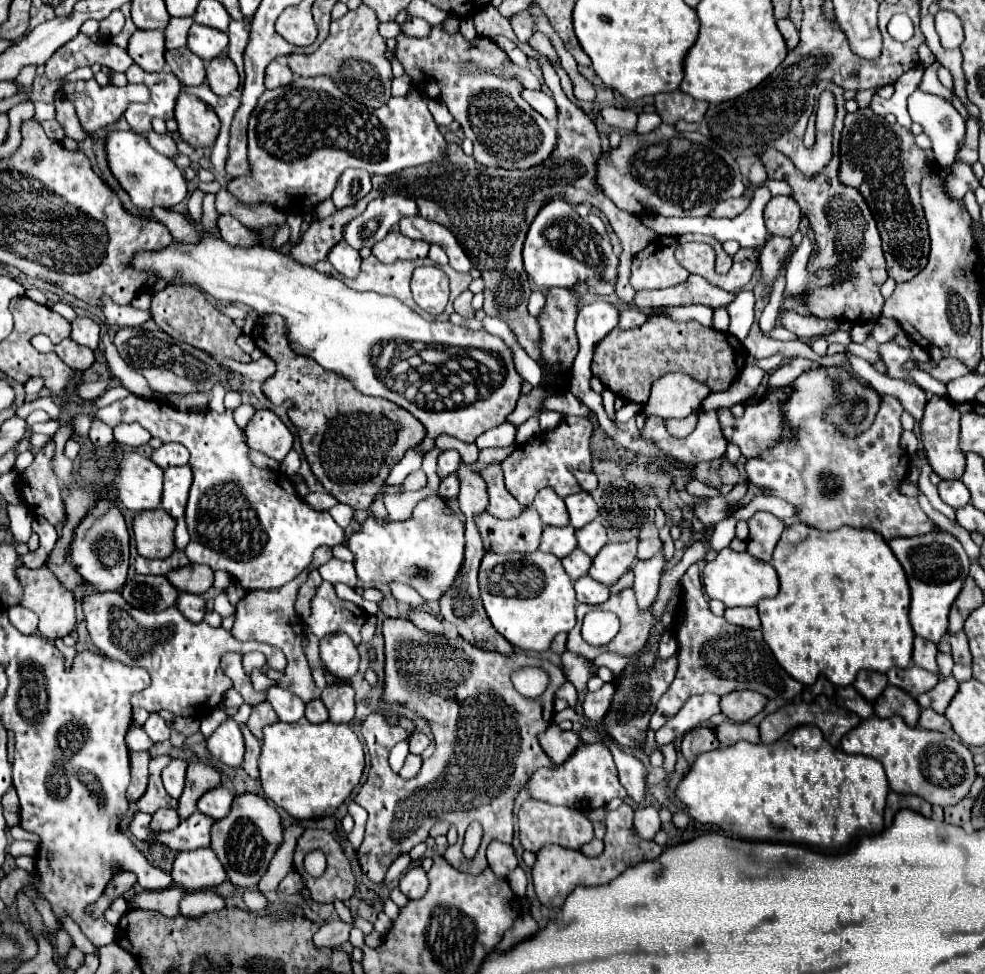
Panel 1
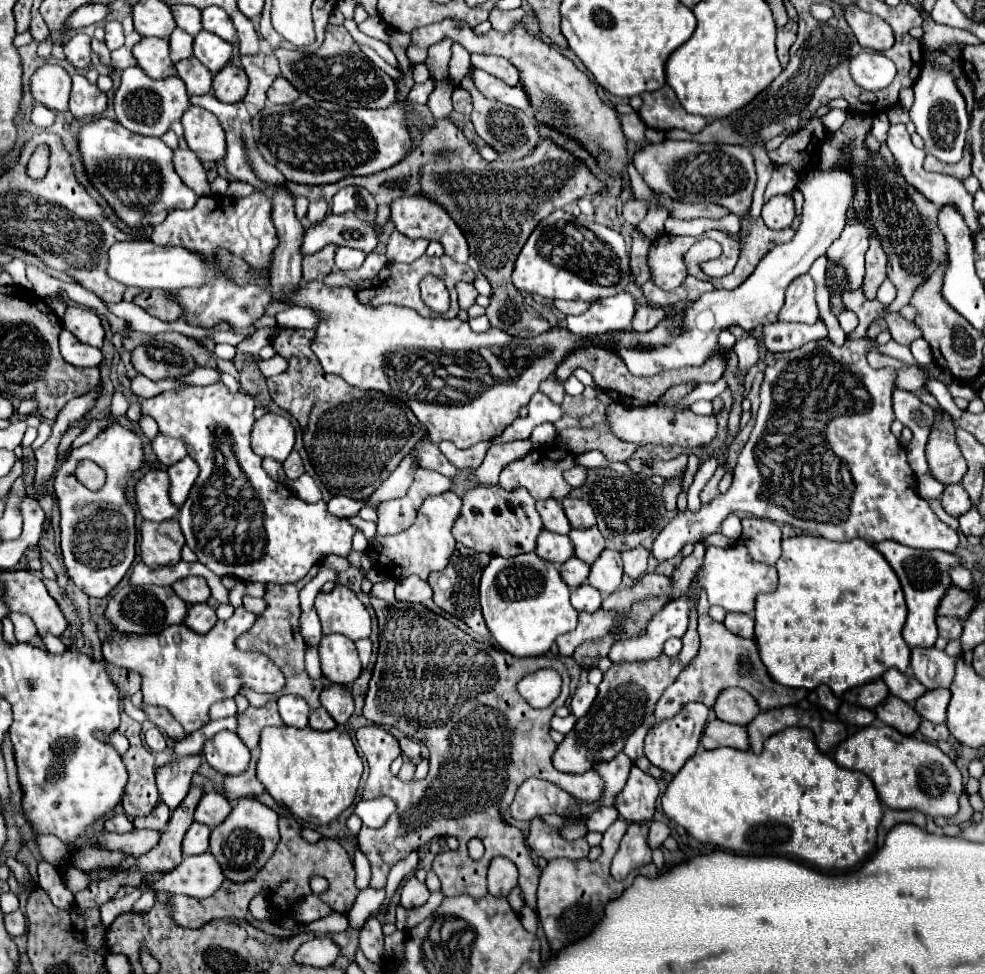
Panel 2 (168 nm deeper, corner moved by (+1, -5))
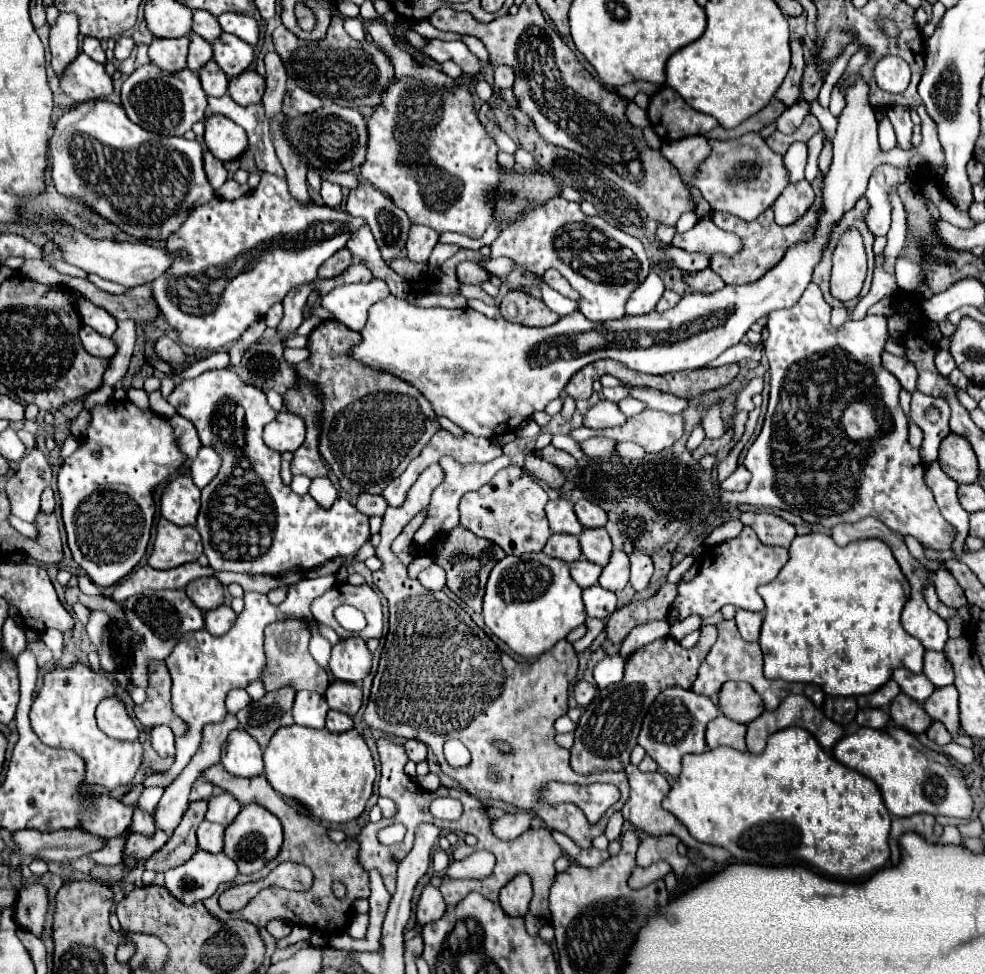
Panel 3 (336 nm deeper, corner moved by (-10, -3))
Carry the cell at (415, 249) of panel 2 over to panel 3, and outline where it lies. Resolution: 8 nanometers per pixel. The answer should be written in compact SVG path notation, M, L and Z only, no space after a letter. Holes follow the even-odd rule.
M414 224L410 230L410 236L408 236L408 242L406 242L406 256L412 262L426 264L436 242L438 242L438 232L434 232L428 226Z

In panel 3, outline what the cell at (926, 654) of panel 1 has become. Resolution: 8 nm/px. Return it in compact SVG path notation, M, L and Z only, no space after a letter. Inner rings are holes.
M926 650L924 654L924 676L938 688L954 684L954 674L950 662L944 658L944 652Z

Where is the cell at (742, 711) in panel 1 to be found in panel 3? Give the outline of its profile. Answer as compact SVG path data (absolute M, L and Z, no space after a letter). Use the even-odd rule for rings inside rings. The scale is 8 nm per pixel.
M726 682L720 688L718 708L726 718L740 724L748 724L764 712L762 698L746 682Z

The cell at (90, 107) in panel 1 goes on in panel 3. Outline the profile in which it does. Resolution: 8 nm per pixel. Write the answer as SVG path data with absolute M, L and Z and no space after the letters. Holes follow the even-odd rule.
M80 52L66 66L64 74L60 74L60 88L74 102L84 102L88 98L106 98L112 94L112 78L106 74L102 64Z

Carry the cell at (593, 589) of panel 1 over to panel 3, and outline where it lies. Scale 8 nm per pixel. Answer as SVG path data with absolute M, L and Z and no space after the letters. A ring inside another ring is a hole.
M598 584L586 588L582 596L584 596L584 604L586 604L586 614L590 618L606 620L616 610L616 594L604 590Z

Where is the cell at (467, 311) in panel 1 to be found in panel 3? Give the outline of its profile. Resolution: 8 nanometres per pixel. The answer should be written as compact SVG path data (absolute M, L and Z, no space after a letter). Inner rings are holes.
M460 262L458 264L458 280L462 284L480 284L480 282L488 280L488 272L482 270L474 262Z

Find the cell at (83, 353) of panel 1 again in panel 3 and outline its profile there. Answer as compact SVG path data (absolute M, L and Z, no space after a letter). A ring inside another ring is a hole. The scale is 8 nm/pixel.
M82 326L80 328L80 340L86 348L86 352L90 352L92 356L100 356L100 358L112 358L116 352L116 344L106 338L100 336L96 330L92 330L90 326Z

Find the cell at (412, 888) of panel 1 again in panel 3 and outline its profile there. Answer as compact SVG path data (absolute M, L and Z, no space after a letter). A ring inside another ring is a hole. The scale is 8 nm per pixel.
M428 884L422 890L422 896L418 900L418 910L416 910L418 924L426 926L430 922L436 922L436 920L440 920L444 916L444 912L446 912L446 902L444 902L440 890Z

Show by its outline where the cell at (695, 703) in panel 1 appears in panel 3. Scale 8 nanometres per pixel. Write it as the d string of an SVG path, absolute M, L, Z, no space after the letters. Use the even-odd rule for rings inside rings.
M668 686L656 696L648 714L644 716L638 744L658 764L660 772L676 778L680 774L680 760L684 754L700 754L706 750L706 724L716 716L718 708L708 696L684 690L680 686Z

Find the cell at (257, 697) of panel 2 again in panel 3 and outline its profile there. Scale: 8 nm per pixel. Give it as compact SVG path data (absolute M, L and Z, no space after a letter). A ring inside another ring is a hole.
M280 620L272 622L266 628L266 642L264 642L266 670L262 674L262 682L268 692L278 690L280 686L294 686L296 690L312 690L324 696L330 684L328 672L314 662L314 658L308 652L308 642L310 642L310 630L308 624L302 620Z

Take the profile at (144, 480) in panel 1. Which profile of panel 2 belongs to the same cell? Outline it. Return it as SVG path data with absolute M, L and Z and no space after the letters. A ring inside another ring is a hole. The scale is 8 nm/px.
M149 470L135 484L135 502L139 514L145 520L163 522L177 516L177 508L173 508L169 500L169 476L165 470Z

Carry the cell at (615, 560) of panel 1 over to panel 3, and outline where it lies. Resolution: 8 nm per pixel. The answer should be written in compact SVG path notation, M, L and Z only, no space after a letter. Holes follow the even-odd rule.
M612 552L610 562L604 566L598 584L610 592L618 592L628 584L628 576L630 576L630 560L628 554L622 552Z

